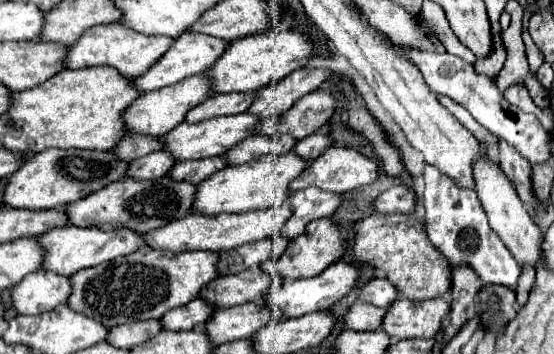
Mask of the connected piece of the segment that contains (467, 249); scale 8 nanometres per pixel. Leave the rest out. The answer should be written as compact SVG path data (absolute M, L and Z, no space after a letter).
M428 164L424 166L422 176L424 176L422 204L426 210L424 218L426 218L428 238L444 254L448 264L460 266L460 262L464 262L466 266L472 266L476 274L480 274L480 280L484 284L504 284L514 288L516 282L520 280L520 266L506 250L498 234L490 228L488 216L484 214L478 196L472 190L458 188L450 178L446 178Z

